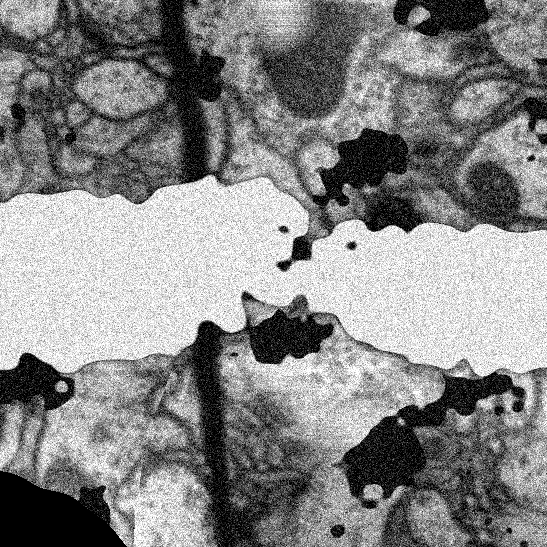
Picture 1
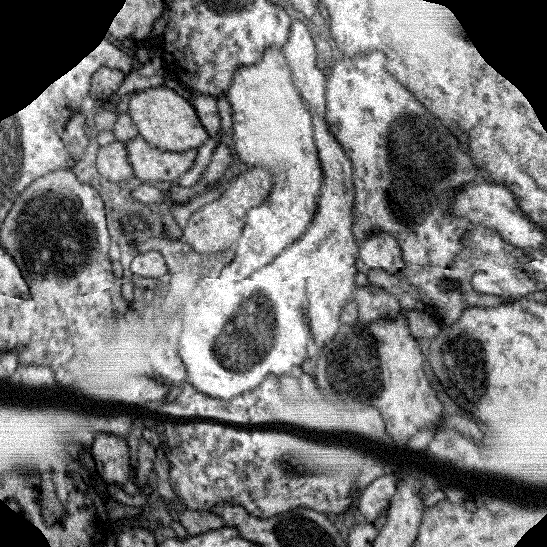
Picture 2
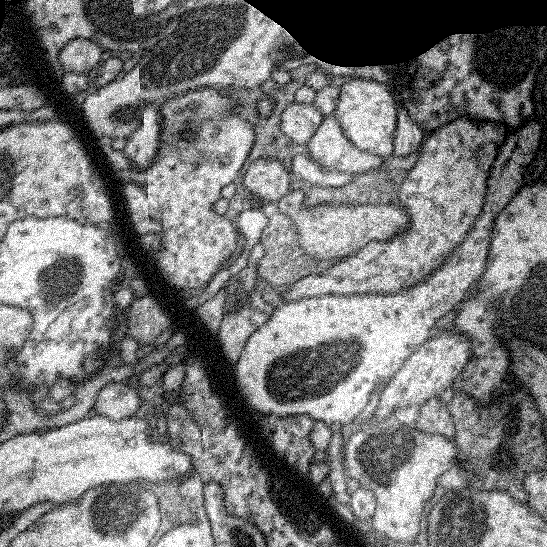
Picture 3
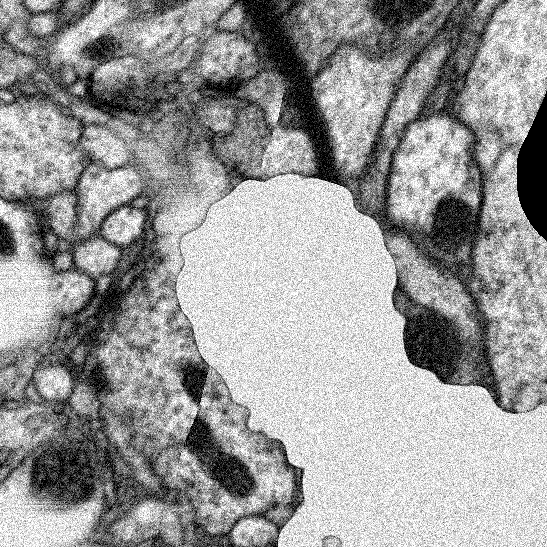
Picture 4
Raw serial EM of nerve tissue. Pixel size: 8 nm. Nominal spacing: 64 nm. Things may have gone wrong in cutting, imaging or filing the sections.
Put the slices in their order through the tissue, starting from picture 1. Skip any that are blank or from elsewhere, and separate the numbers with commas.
1, 2, 3, 4

